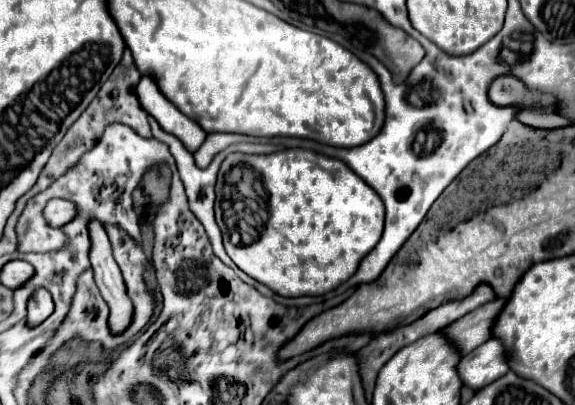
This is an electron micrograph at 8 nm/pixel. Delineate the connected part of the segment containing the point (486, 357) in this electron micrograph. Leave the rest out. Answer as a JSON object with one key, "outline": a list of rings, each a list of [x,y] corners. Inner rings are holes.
{"outline":[[[496,337],[488,339],[472,353],[464,355],[458,365],[460,379],[472,389],[482,389],[490,385],[492,381],[500,379],[508,369],[508,357],[504,355],[504,347]]]}

